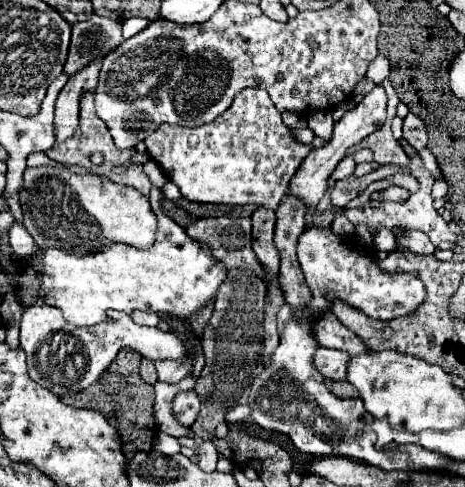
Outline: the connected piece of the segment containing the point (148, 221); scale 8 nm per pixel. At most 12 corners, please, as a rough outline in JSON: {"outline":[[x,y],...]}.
{"outline":[[27,167],[19,203],[37,247],[151,247],[137,189]]}

